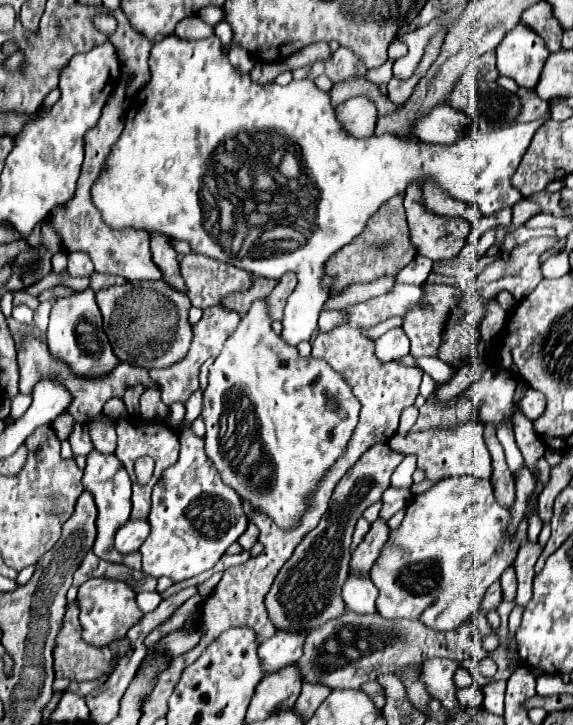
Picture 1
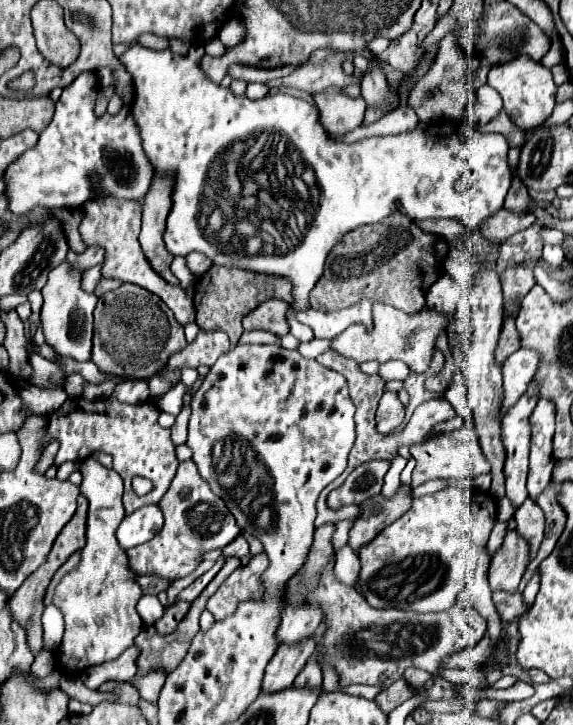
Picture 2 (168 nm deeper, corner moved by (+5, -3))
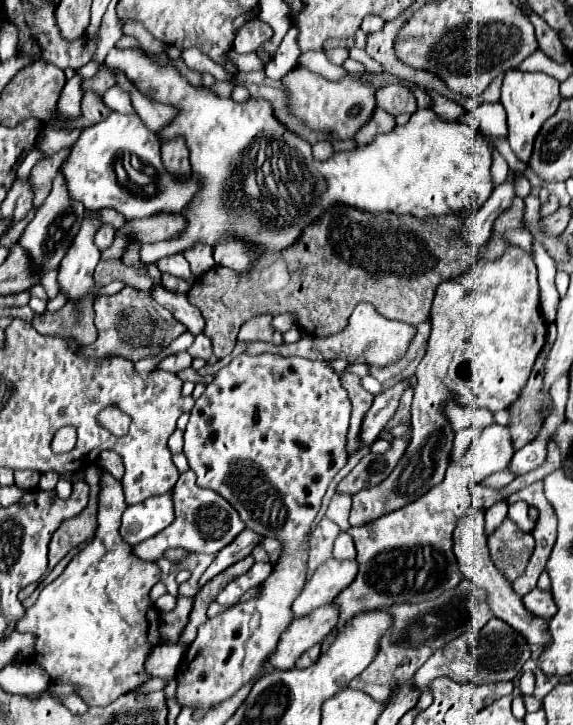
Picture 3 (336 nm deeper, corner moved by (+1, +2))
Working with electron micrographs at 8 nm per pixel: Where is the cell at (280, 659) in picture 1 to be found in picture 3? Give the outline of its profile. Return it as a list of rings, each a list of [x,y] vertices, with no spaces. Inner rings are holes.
[[[327,560],[317,568],[311,580],[303,586],[301,594],[293,602],[293,612],[297,618],[303,618],[317,610],[319,606],[325,606],[333,602],[333,598],[345,590],[357,574],[357,562],[339,562],[339,560]]]

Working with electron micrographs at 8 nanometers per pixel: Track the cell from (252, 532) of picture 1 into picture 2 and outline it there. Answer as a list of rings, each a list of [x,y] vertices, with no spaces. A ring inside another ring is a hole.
[[[229,557],[229,559],[225,561],[223,569],[213,577],[213,581],[203,589],[203,593],[191,603],[191,609],[189,609],[189,613],[183,617],[183,621],[179,623],[177,631],[173,631],[173,633],[167,635],[167,637],[157,637],[155,627],[145,627],[145,629],[139,633],[139,639],[135,639],[135,645],[137,645],[139,651],[141,651],[139,663],[137,663],[137,665],[139,665],[137,675],[145,675],[145,673],[147,673],[149,669],[153,669],[153,667],[163,667],[163,669],[167,669],[167,673],[171,673],[171,671],[181,663],[181,659],[187,655],[187,649],[189,649],[189,645],[191,645],[191,637],[195,637],[197,631],[199,631],[199,615],[203,613],[207,599],[219,589],[219,585],[221,585],[237,567],[241,567],[241,561],[239,561],[237,557]]]

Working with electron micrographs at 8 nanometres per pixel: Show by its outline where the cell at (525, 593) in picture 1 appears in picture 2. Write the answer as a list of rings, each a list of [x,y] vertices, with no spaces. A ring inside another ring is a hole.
[[[527,499],[515,513],[515,529],[519,531],[519,535],[523,539],[529,541],[531,545],[531,559],[535,557],[539,543],[543,541],[543,525],[545,525],[545,517],[539,505],[535,505],[531,499]]]

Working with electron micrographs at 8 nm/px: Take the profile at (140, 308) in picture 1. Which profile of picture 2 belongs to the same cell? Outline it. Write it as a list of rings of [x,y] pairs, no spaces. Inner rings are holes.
[[[123,285],[99,297],[95,309],[95,335],[91,361],[107,375],[151,377],[169,359],[171,353],[187,345],[183,327],[175,321],[165,303],[139,285]]]

